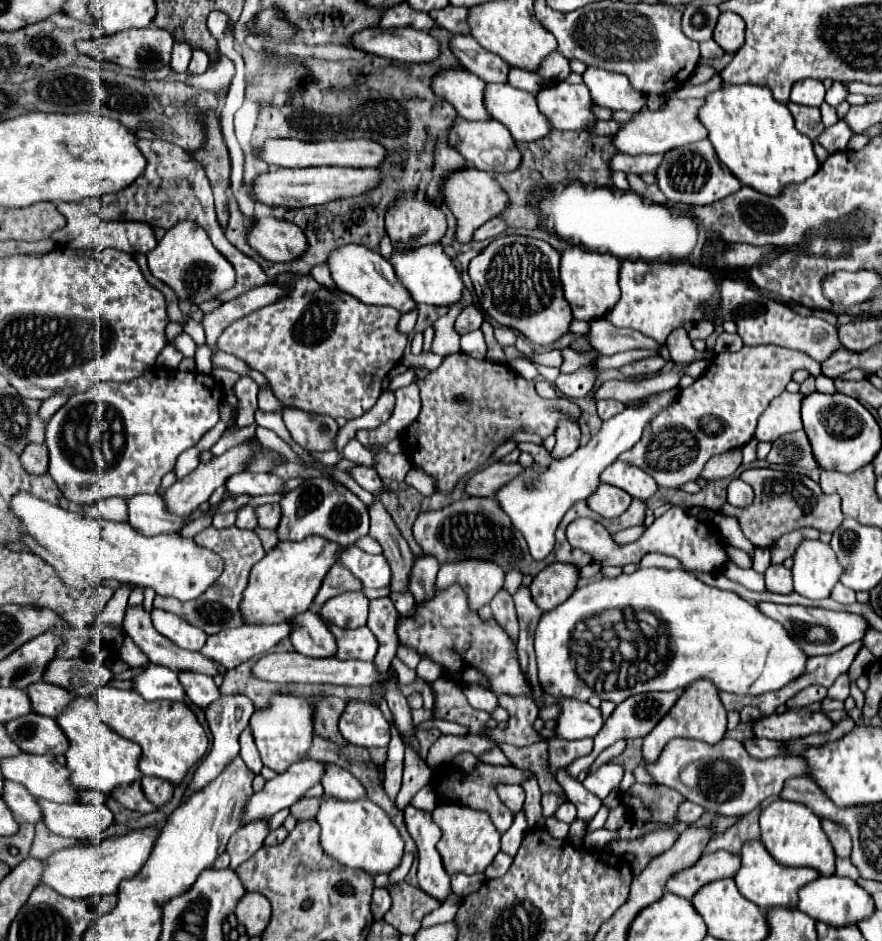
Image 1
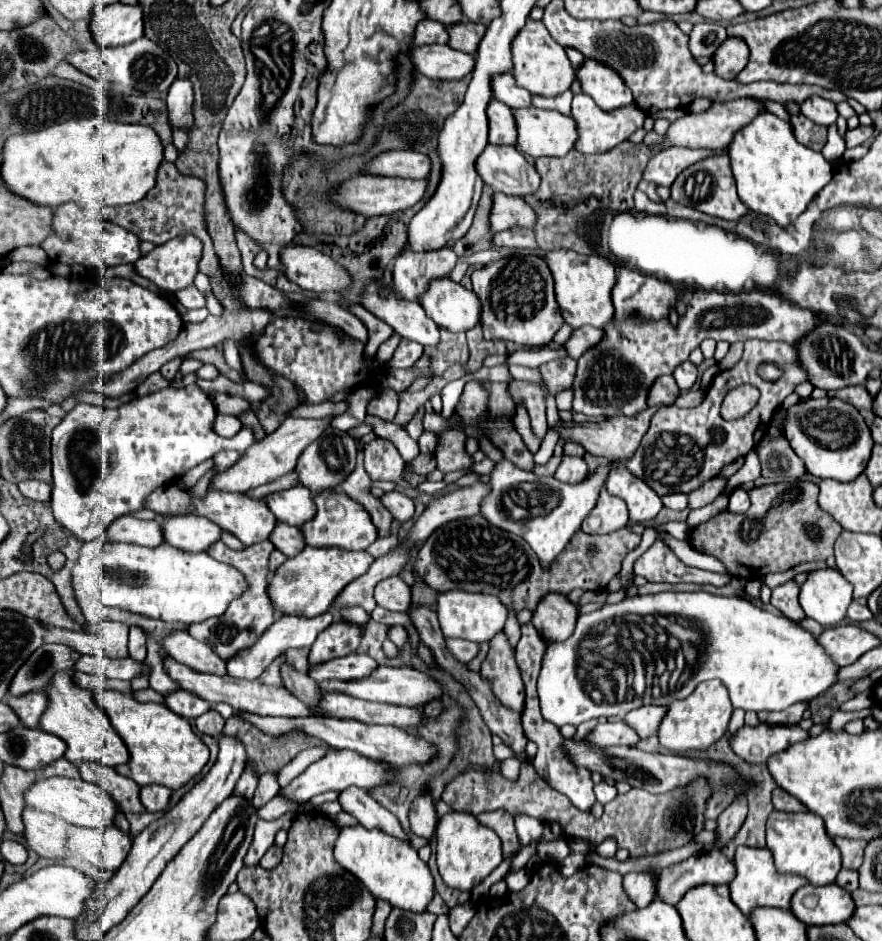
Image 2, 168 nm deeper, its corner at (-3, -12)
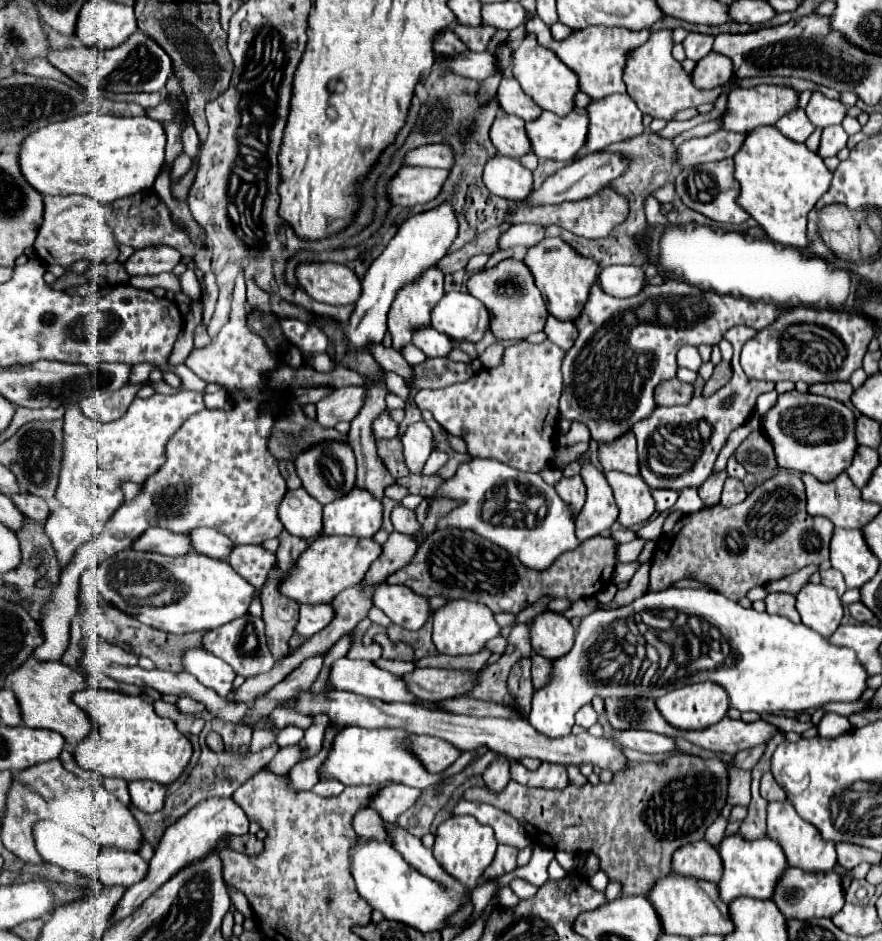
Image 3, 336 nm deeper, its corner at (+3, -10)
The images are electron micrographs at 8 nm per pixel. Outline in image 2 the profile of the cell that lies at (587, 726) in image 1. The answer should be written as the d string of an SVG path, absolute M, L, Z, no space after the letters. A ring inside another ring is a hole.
M602 720L596 724L596 728L592 732L588 732L586 742L598 742L598 746L634 746L640 738L634 730L630 730L630 726L626 726L624 722L608 722Z

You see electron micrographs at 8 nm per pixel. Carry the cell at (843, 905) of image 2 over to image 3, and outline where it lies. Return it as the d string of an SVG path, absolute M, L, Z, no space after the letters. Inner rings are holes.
M788 866L784 876L780 876L780 886L776 886L776 892L772 894L772 902L786 918L830 918L844 906L842 880L834 872L804 872L800 868Z

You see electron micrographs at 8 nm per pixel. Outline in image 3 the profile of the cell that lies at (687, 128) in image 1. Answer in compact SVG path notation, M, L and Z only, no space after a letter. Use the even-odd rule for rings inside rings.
M758 84L748 90L732 90L726 106L726 114L722 116L724 128L734 132L744 132L748 128L758 128L760 124L776 124L784 114L798 108L800 92L792 86L776 86L776 84Z

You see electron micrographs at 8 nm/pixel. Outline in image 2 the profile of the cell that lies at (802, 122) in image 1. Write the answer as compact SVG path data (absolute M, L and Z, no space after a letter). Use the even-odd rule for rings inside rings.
M798 114L798 116L792 116L790 118L790 124L794 128L794 136L800 144L820 152L822 146L826 144L826 126L820 126L820 124L814 124L812 120L808 120L806 116Z

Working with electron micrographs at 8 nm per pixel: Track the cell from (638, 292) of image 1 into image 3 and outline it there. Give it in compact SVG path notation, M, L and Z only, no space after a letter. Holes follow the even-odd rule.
M608 266L598 272L604 292L616 298L636 296L644 286L644 270L640 266Z

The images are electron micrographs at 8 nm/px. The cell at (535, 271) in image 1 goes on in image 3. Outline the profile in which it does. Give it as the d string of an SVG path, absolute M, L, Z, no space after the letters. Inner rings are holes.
M508 258L502 260L494 268L486 268L482 272L476 272L468 280L468 292L478 298L488 310L490 310L490 330L500 340L524 340L534 332L540 332L546 324L548 310L542 300L540 290L534 284L534 278L526 264L520 260Z

